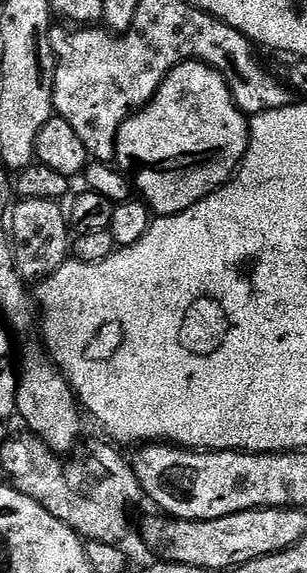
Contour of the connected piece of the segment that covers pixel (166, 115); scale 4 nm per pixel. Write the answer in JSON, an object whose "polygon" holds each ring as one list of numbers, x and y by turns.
{"polygon":[[184,62,165,77,152,100,119,128,115,166,128,175,132,189,142,194,140,197,154,215,178,214,191,204,199,204,238,173,247,152,249,124,250,119,235,104,229,81,214,66]]}

